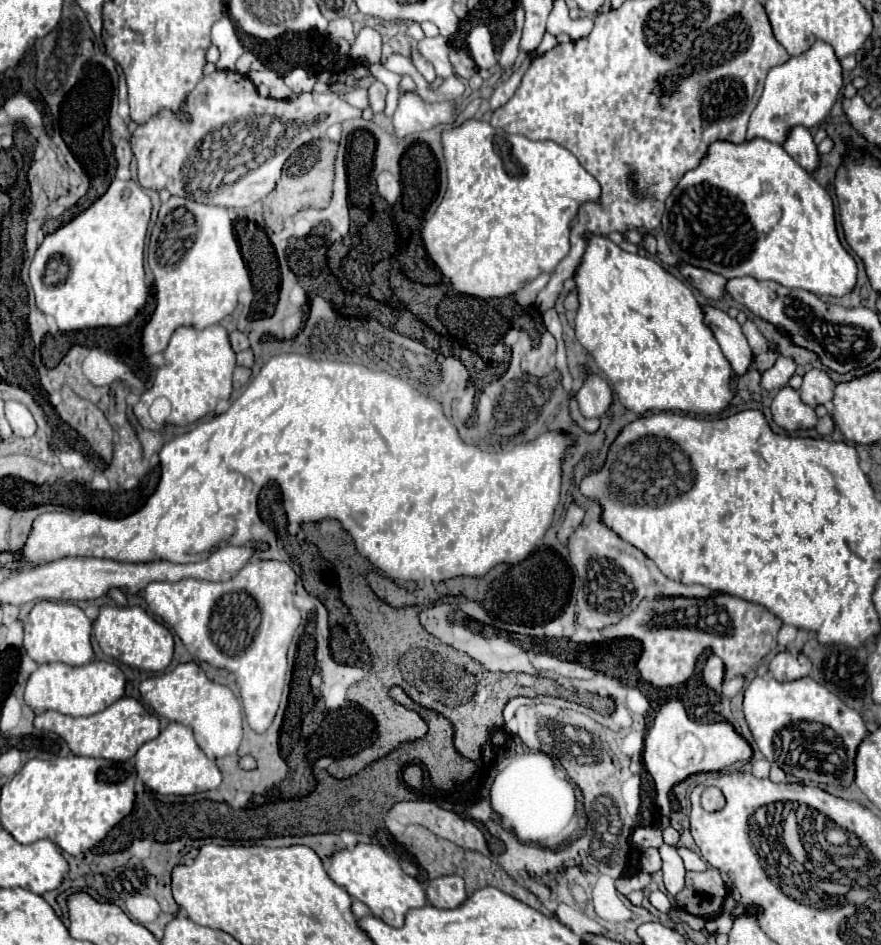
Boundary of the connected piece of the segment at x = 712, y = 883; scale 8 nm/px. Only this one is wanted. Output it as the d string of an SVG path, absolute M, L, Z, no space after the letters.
M706 869L704 873L686 871L686 885L674 901L678 909L708 921L720 915L726 893L728 889L718 869Z

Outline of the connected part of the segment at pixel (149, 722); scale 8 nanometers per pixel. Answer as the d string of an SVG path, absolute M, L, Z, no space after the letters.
M122 697L116 703L112 703L108 709L88 717L70 717L58 711L44 711L36 715L34 727L60 735L68 743L74 755L104 757L112 761L130 759L142 743L158 737L158 731L160 731L158 719L152 713L148 713L144 705L140 705L134 697Z

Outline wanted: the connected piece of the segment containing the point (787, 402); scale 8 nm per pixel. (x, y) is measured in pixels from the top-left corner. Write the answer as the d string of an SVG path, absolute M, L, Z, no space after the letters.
M790 385L782 387L770 405L772 418L778 427L786 431L800 431L800 429L812 429L818 421L812 407L802 403L800 393L792 389Z

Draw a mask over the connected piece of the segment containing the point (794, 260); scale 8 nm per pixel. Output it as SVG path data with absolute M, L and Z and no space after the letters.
M760 137L738 145L714 141L700 165L684 173L666 199L662 233L680 261L714 271L726 279L750 275L754 279L776 281L784 287L804 289L814 295L834 297L850 293L856 283L856 263L838 241L830 195L784 151L782 145Z

